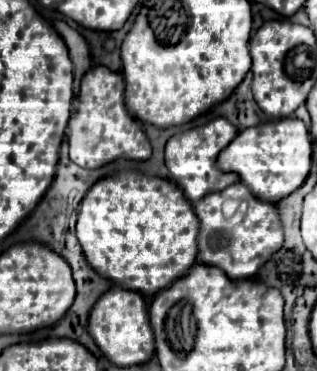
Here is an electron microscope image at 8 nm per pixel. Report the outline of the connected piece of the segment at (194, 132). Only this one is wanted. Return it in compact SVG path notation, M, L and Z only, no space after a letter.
M216 118L216 120L212 120L204 126L186 130L182 134L174 134L166 142L166 166L168 166L170 174L174 176L172 180L184 190L184 194L190 202L196 202L196 200L204 198L210 192L224 190L226 186L232 186L240 180L238 174L222 172L216 166L216 156L220 154L222 148L226 148L234 140L236 134L238 134L236 126L232 126L226 118Z

